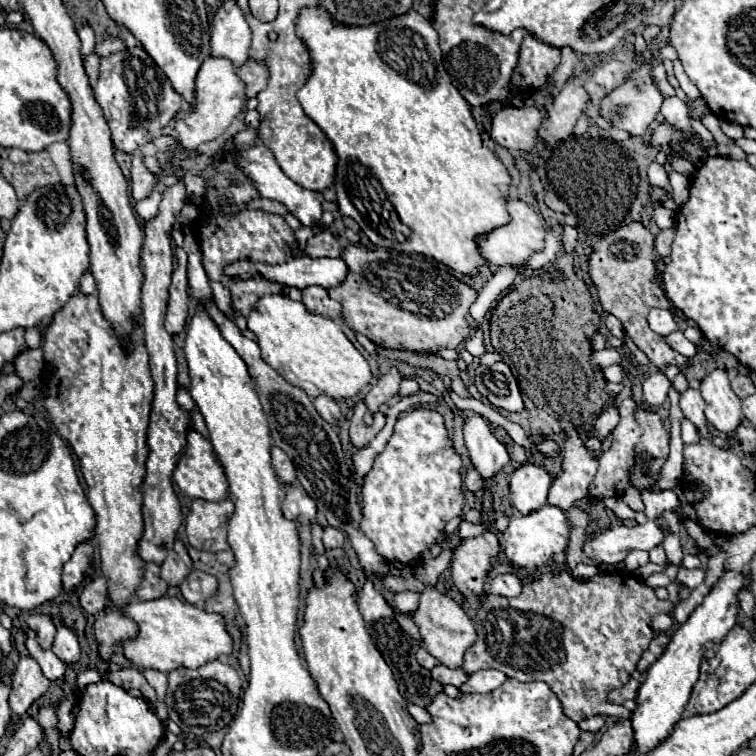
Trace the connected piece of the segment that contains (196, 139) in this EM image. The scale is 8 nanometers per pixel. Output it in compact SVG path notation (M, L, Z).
M208 57L196 77L196 93L194 101L186 105L186 109L180 109L174 117L174 129L178 133L176 141L182 151L196 151L198 145L218 139L226 127L232 123L232 119L240 113L244 105L244 85L236 75L236 67L230 61Z

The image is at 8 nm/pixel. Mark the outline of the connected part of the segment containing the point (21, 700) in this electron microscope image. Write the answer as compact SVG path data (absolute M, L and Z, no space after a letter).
M22 657L16 665L10 705L12 705L12 719L20 719L26 709L42 697L50 687L48 677L42 673L38 661L34 657Z

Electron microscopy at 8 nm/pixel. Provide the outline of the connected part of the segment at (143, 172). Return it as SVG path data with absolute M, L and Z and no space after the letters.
M134 155L132 157L132 177L130 177L130 187L132 187L132 197L136 201L146 199L152 193L154 187L154 175L142 165L142 157Z

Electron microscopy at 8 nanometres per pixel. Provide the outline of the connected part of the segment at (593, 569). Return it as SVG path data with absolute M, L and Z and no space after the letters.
M586 563L576 565L574 571L572 571L572 575L574 575L576 579L588 579L588 577L592 577L592 575L596 575L596 573L598 573L598 567L596 567L596 565L586 565Z

